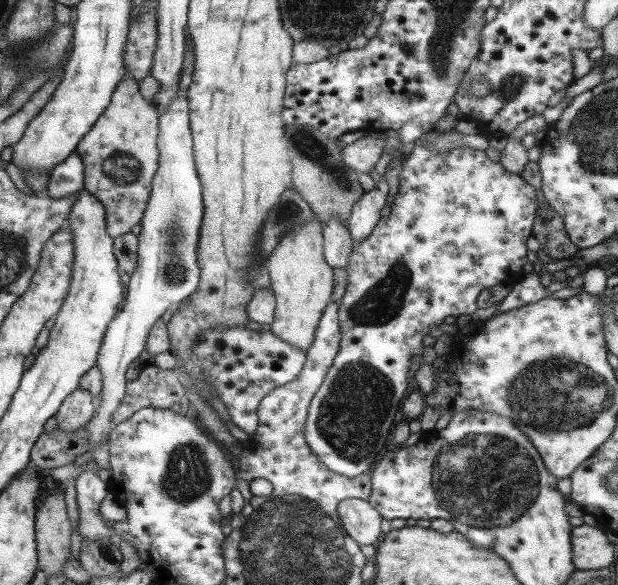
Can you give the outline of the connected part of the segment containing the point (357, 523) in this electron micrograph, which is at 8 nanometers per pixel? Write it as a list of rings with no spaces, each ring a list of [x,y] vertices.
[[[348,499],[338,505],[344,531],[360,545],[375,546],[380,537],[382,516],[366,500]]]

